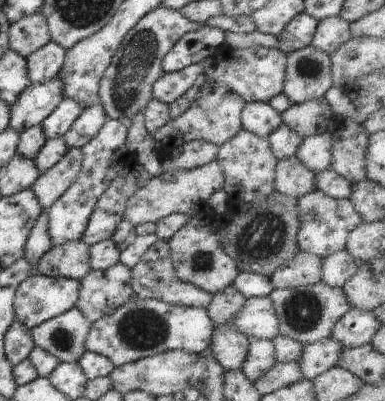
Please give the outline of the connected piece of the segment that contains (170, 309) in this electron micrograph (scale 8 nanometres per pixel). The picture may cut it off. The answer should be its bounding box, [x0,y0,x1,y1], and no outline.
[85,296,214,368]

